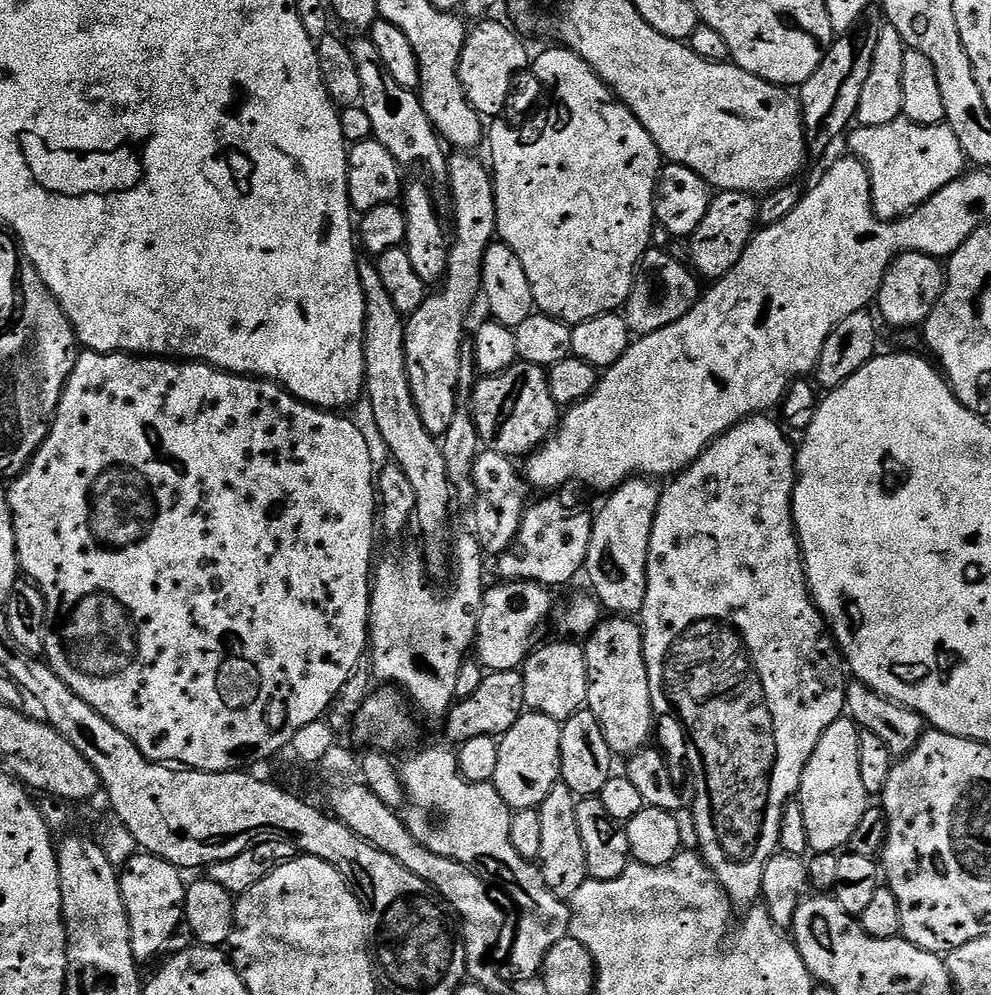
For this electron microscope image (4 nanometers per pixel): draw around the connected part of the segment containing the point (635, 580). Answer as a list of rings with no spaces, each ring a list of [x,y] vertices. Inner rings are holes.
[[[633,478],[624,481],[620,487],[607,493],[604,505],[600,513],[595,513],[590,534],[590,550],[588,551],[588,563],[586,576],[592,583],[591,591],[597,600],[609,613],[629,618],[635,617],[644,608],[646,602],[646,578],[648,577],[648,547],[650,546],[650,534],[654,526],[656,511],[660,505],[661,485],[652,478]]]

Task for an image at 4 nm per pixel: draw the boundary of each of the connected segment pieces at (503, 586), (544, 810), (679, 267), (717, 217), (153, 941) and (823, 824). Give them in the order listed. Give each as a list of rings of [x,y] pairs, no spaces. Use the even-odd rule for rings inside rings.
[[[510,580],[507,582],[496,582],[489,587],[484,594],[484,605],[480,611],[480,630],[476,634],[474,645],[475,655],[479,663],[488,672],[514,672],[528,659],[529,652],[533,651],[532,639],[540,628],[544,619],[551,617],[554,612],[552,608],[553,593],[543,584],[535,584],[529,580]]]
[[[557,782],[554,790],[550,790],[550,794],[546,794],[546,798],[538,809],[542,818],[542,850],[538,867],[546,886],[550,886],[554,895],[565,902],[571,901],[572,896],[578,894],[579,888],[590,878],[586,866],[586,846],[582,846],[582,834],[578,834],[577,803],[578,797],[572,793],[570,786],[566,786],[563,782]]]
[[[656,246],[649,247],[644,253],[626,305],[626,319],[633,333],[645,336],[654,330],[662,330],[662,326],[678,322],[678,318],[685,316],[695,306],[702,295],[699,284],[701,281],[697,273],[687,263],[684,264],[679,264],[674,257],[667,256],[664,252],[659,252]]]
[[[717,191],[713,195],[706,210],[706,218],[698,222],[698,226],[687,241],[687,244],[689,243],[687,259],[701,277],[709,276],[709,281],[715,282],[740,261],[746,246],[758,231],[757,207],[757,197],[747,192]]]
[[[151,854],[132,855],[127,864],[123,866],[119,873],[120,889],[124,905],[128,911],[128,921],[130,922],[130,934],[132,935],[132,949],[137,961],[152,960],[156,955],[164,952],[166,942],[171,936],[177,935],[178,929],[184,920],[184,893],[186,891],[186,880],[183,880],[181,869],[176,865],[164,860],[160,856]]]
[[[836,720],[818,738],[814,754],[806,762],[806,770],[800,779],[798,801],[805,818],[808,847],[813,853],[836,852],[852,839],[862,814],[870,807],[870,797],[866,786],[862,786],[862,766],[860,765],[860,733],[853,720]]]

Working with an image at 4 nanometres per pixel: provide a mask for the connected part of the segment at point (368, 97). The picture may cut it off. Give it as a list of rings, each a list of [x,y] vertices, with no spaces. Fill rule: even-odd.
[[[367,35],[357,36],[360,37],[351,41],[350,47],[354,54],[354,67],[358,69],[358,78],[362,78],[360,104],[366,114],[370,114],[373,137],[382,142],[382,146],[386,146],[390,154],[394,154],[401,166],[421,164],[432,175],[433,185],[447,185],[448,156],[444,152],[445,145],[440,133],[430,122],[419,95],[413,89],[398,86],[398,82],[394,82],[394,77],[390,75],[390,70],[386,70],[374,42]]]

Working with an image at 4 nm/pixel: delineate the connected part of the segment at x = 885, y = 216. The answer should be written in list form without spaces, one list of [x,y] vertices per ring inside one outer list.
[[[899,119],[895,120],[893,123],[887,123],[886,126],[874,126],[874,127],[855,127],[847,137],[848,144],[852,153],[859,161],[863,160],[866,162],[868,166],[868,179],[871,182],[871,198],[872,198],[872,210],[876,216],[879,217],[880,220],[896,220],[901,218],[904,214],[908,212],[912,212],[920,204],[924,204],[925,201],[929,200],[934,193],[937,193],[938,190],[942,188],[942,186],[948,185],[950,182],[957,179],[957,177],[963,175],[964,169],[963,166],[966,166],[966,159],[963,151],[961,150],[960,142],[958,142],[958,138],[956,138],[956,134],[954,134],[951,127],[947,125],[947,123],[943,124],[933,124],[933,125],[920,125],[915,124],[911,120]]]

